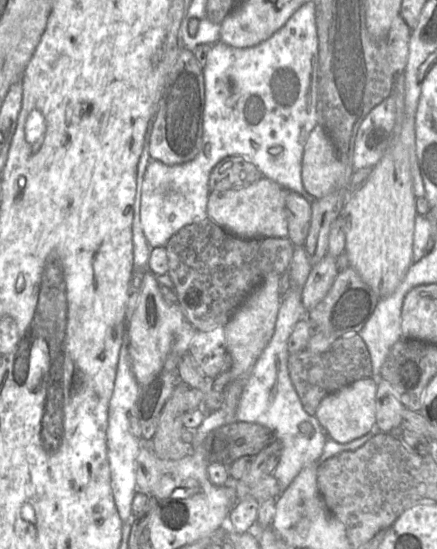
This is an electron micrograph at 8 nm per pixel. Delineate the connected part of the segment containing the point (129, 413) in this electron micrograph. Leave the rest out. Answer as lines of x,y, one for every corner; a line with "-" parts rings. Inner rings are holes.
125,331
119,354
113,394
109,403
107,428
107,454
110,466
111,488
117,511
123,523
132,516
132,501
137,492
136,459
142,438
141,427
137,417
136,403
138,395
139,384
132,371
128,352
128,338

